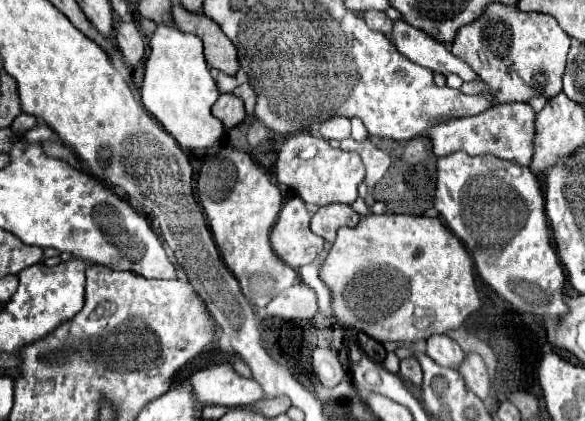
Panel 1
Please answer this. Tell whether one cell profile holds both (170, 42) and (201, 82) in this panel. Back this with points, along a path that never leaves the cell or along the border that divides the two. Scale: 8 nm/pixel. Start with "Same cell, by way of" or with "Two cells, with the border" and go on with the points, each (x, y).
Same cell, by way of (203, 80)

